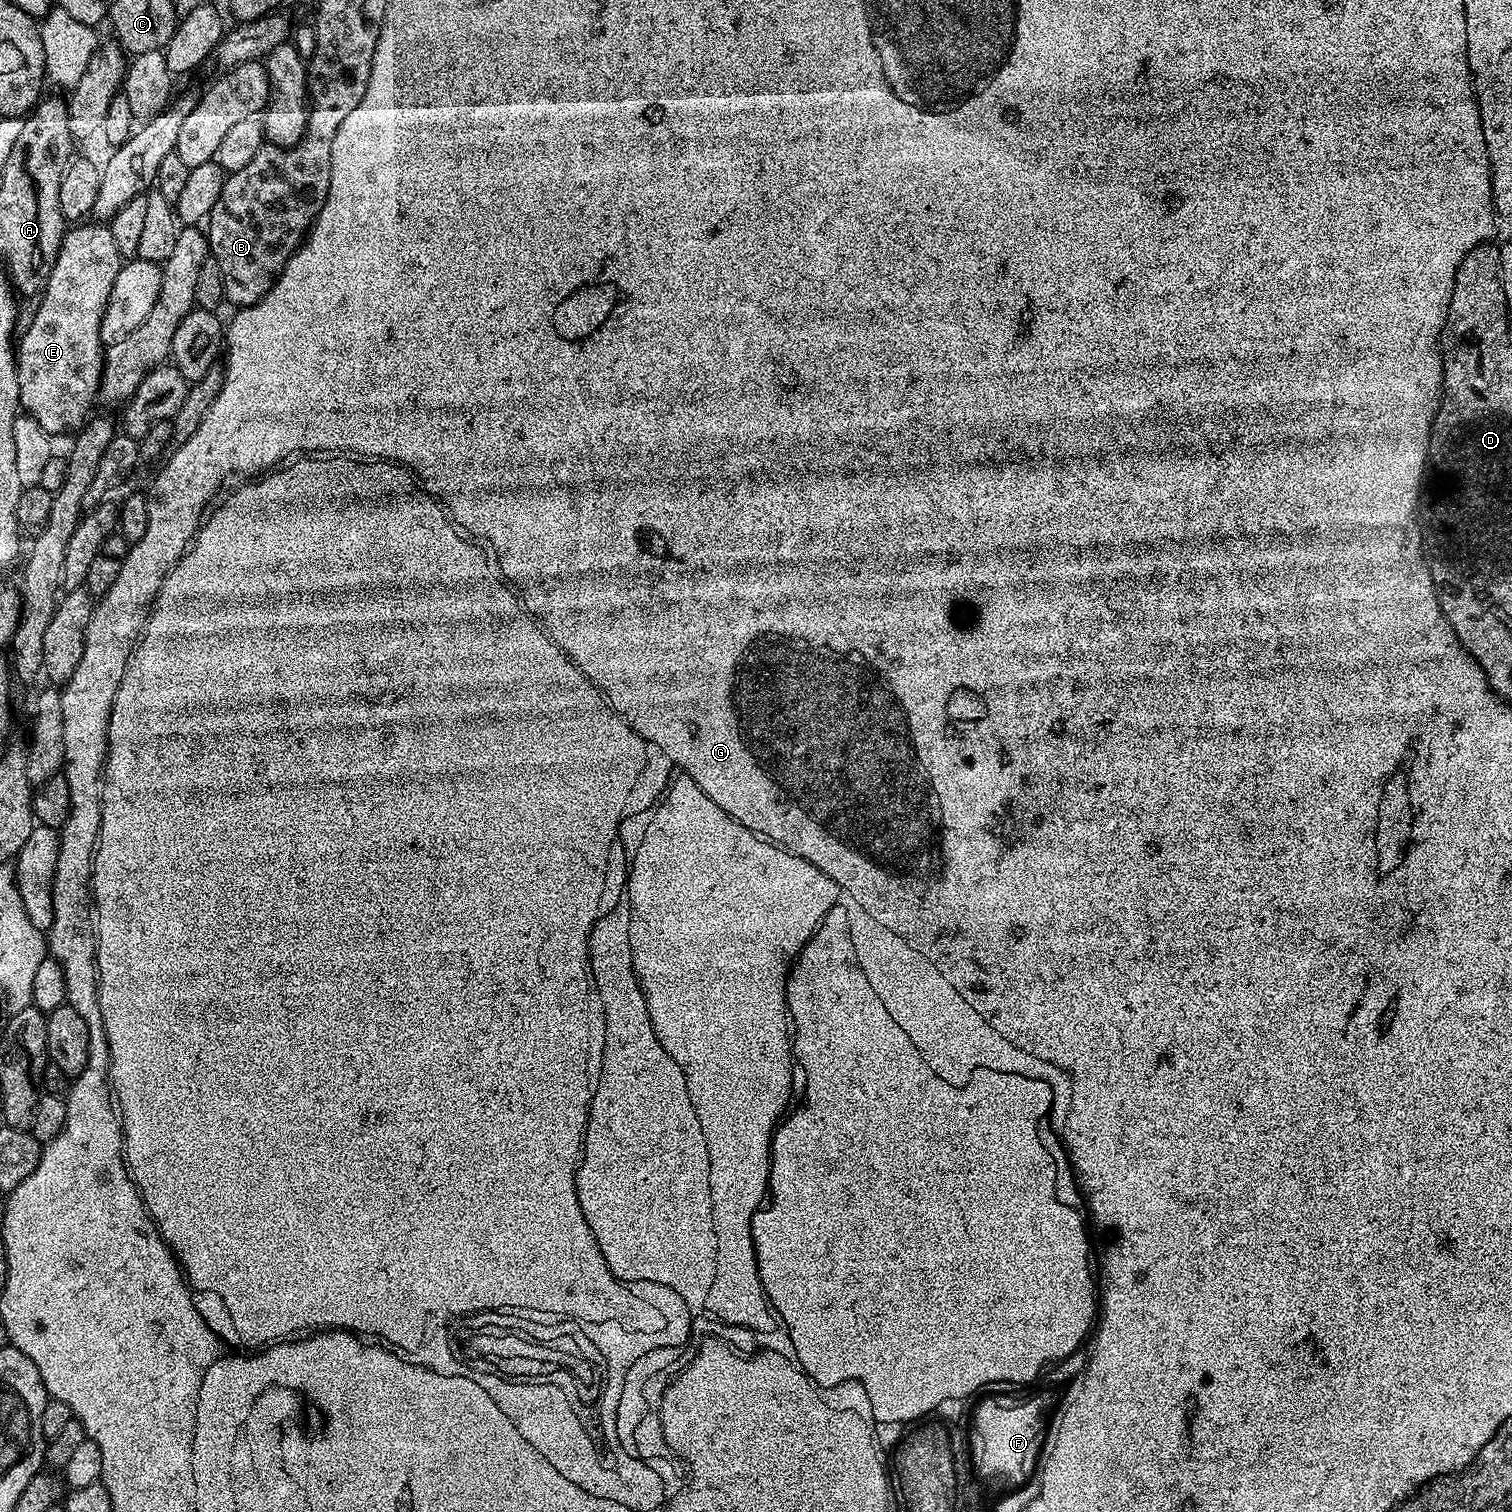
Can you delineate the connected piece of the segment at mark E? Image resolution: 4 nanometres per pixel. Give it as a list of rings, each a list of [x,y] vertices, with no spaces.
[[[80,222],[69,227],[58,250],[58,258],[44,283],[38,314],[35,315],[30,330],[19,337],[16,369],[21,409],[33,416],[38,426],[42,426],[42,430],[46,430],[53,438],[59,438],[63,432],[71,433],[79,429],[89,419],[88,411],[91,410],[92,403],[97,403],[106,347],[100,337],[102,314],[108,305],[110,290],[114,290],[114,278],[118,278],[121,263],[122,257],[118,246],[114,246],[111,227],[100,222]]]

